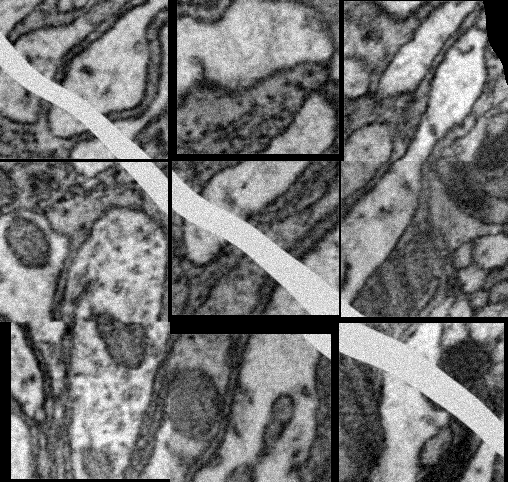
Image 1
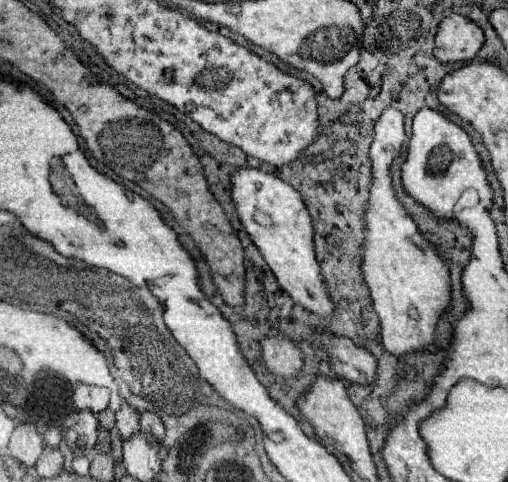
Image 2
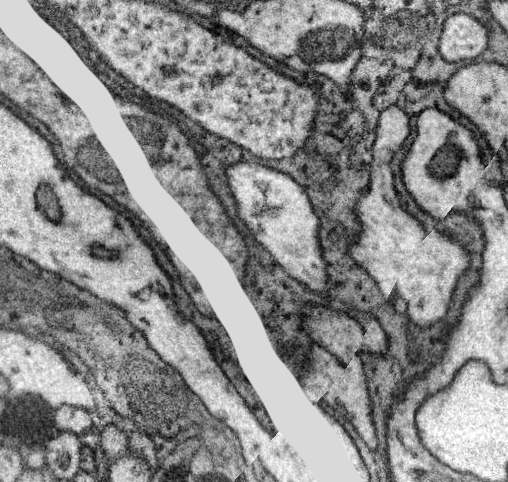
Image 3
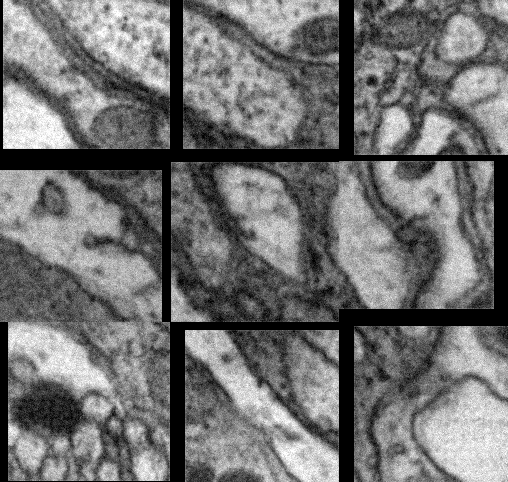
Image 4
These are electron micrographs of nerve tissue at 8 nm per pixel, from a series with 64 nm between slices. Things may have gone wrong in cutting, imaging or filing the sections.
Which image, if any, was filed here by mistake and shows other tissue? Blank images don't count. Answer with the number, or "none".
none

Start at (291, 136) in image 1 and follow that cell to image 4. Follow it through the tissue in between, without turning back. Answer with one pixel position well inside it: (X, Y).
(271, 225)

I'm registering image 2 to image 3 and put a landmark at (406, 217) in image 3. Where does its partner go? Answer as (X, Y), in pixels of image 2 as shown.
(394, 222)

